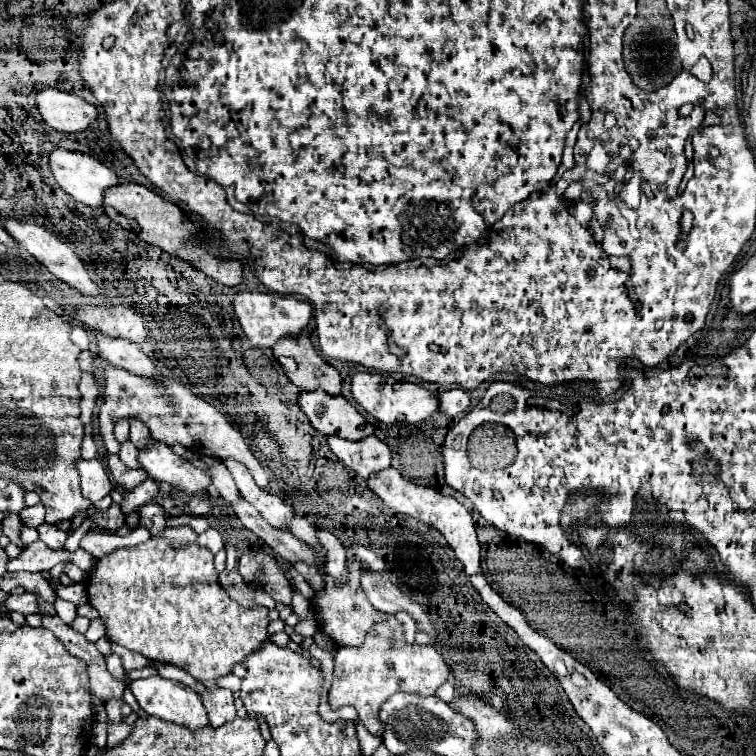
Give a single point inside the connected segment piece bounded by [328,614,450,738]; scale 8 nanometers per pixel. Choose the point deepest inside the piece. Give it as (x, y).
(364, 676)

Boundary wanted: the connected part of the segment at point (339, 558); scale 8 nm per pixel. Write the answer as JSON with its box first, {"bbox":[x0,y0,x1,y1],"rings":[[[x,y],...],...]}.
{"bbox":[318,530,348,580],"rings":[[[318,530],[318,536],[324,548],[328,550],[326,564],[324,564],[326,574],[332,578],[340,578],[340,580],[346,578],[348,566],[346,566],[346,548],[342,546],[342,542],[332,532],[326,532],[326,530]]]}

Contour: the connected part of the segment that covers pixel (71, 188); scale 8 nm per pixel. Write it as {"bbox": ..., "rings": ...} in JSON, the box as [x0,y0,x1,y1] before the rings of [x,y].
{"bbox":[50,148,120,208],"rings":[[[54,148],[50,152],[50,168],[56,182],[74,200],[92,208],[102,208],[106,190],[120,184],[120,178],[110,168],[82,152]]]}

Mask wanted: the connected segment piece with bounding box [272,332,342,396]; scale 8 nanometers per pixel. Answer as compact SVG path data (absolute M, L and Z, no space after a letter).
M302 332L302 336L298 336L296 344L294 340L282 340L272 348L274 356L290 356L298 362L298 370L296 372L288 372L288 378L304 392L312 392L312 390L324 390L332 396L338 396L342 390L342 378L338 374L338 370L328 364L322 356L316 354L312 342L310 342L310 334Z

